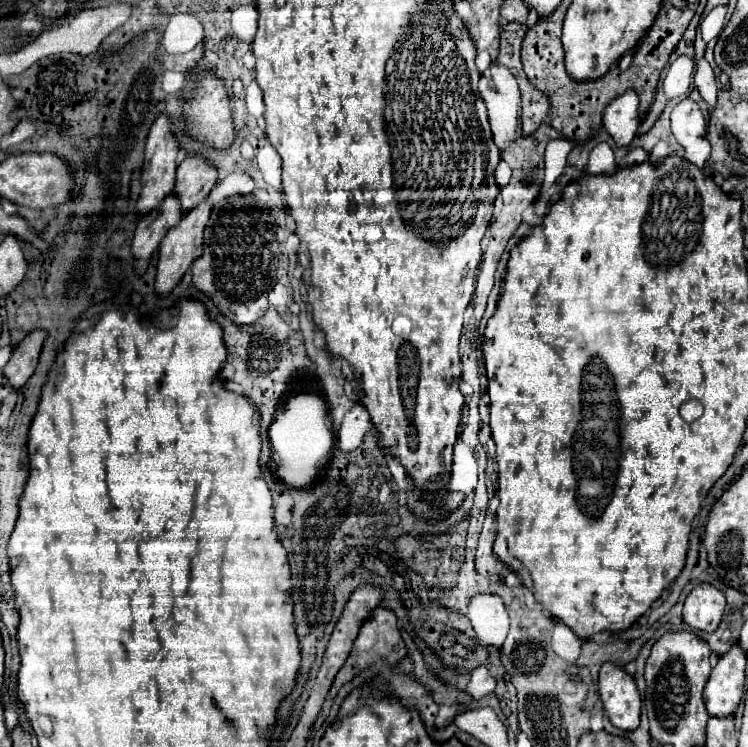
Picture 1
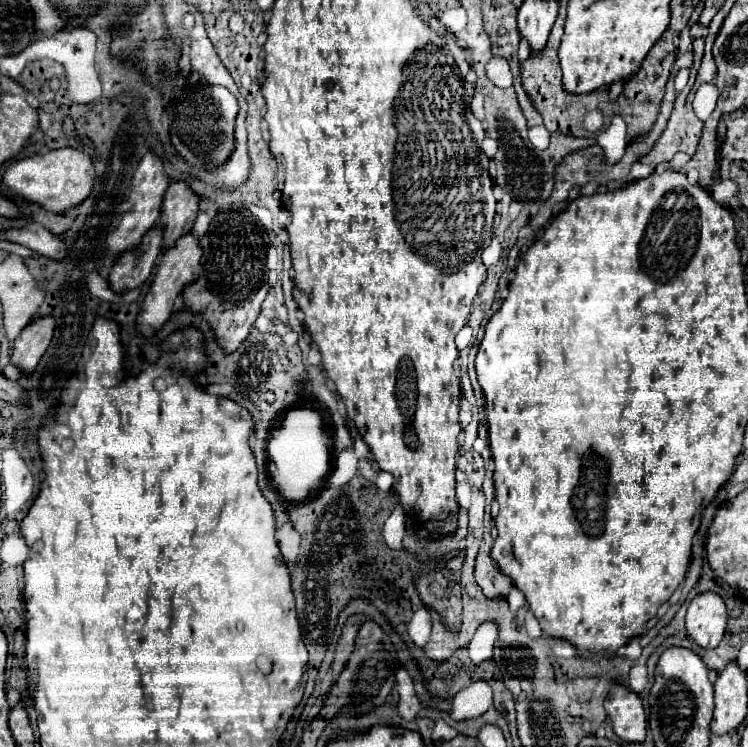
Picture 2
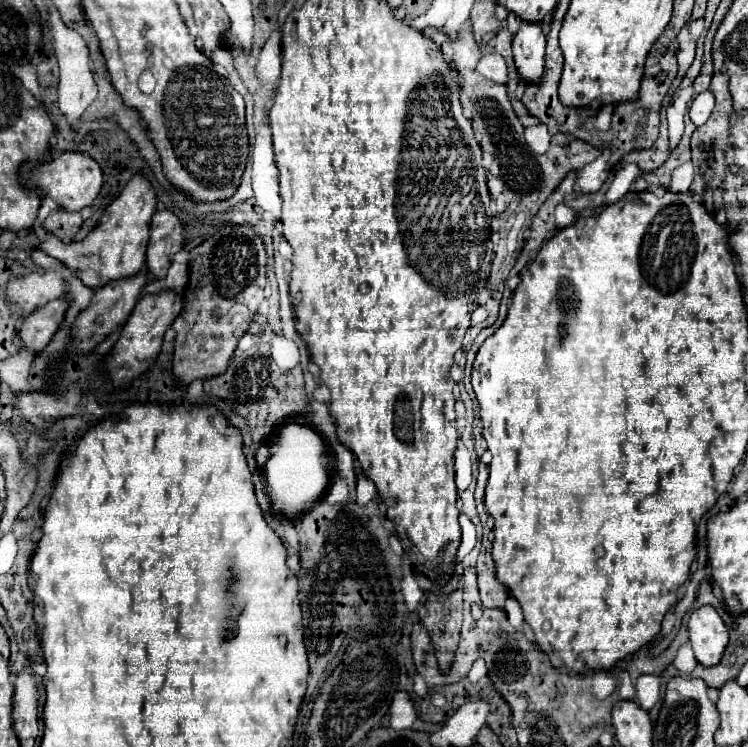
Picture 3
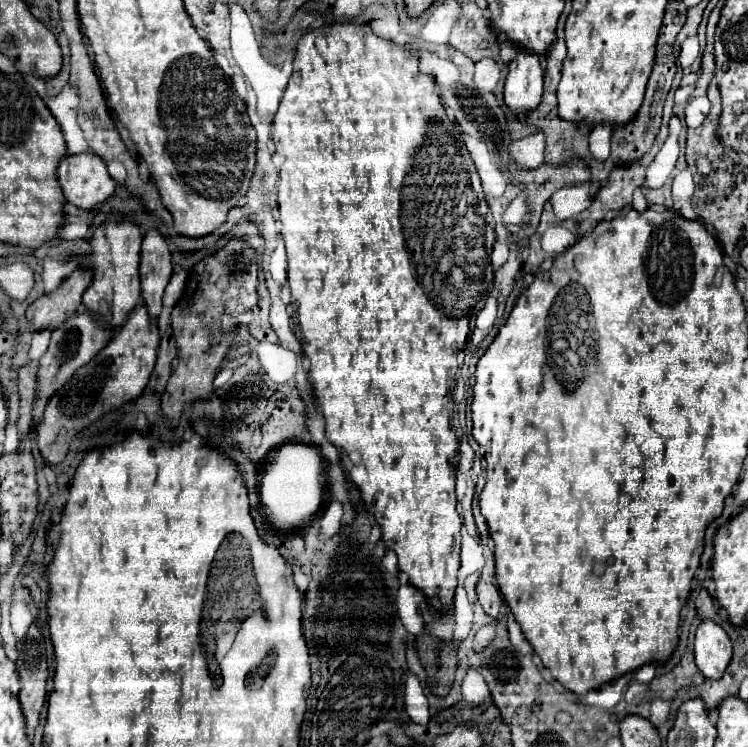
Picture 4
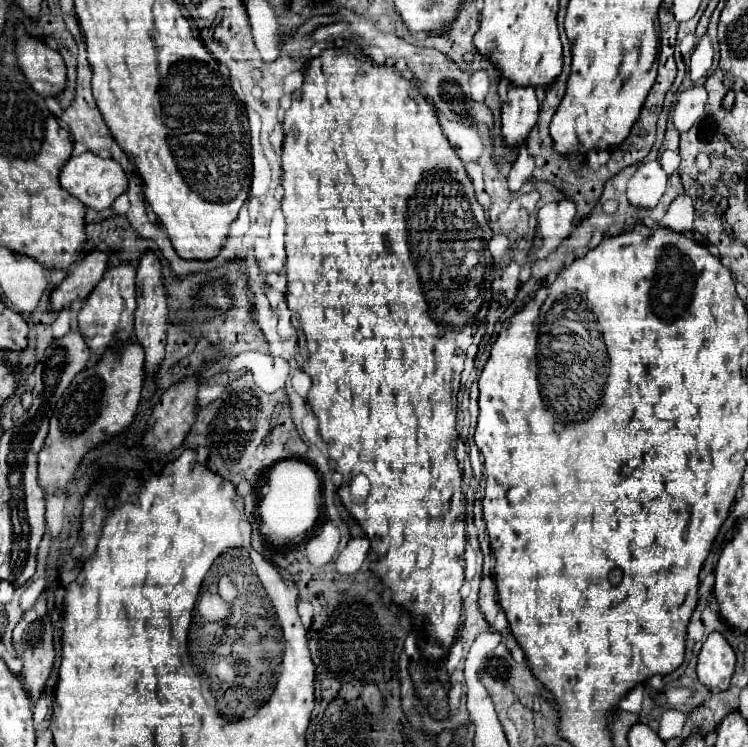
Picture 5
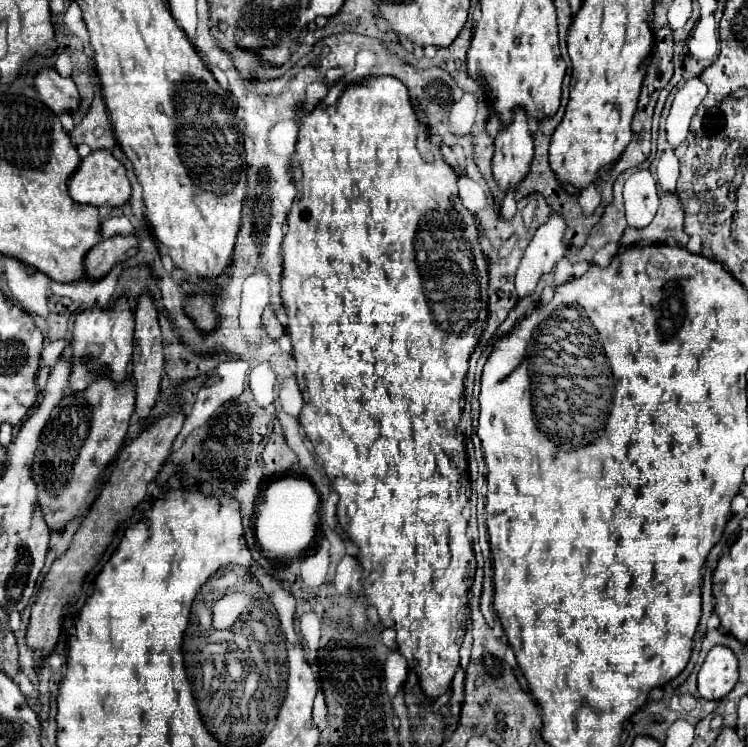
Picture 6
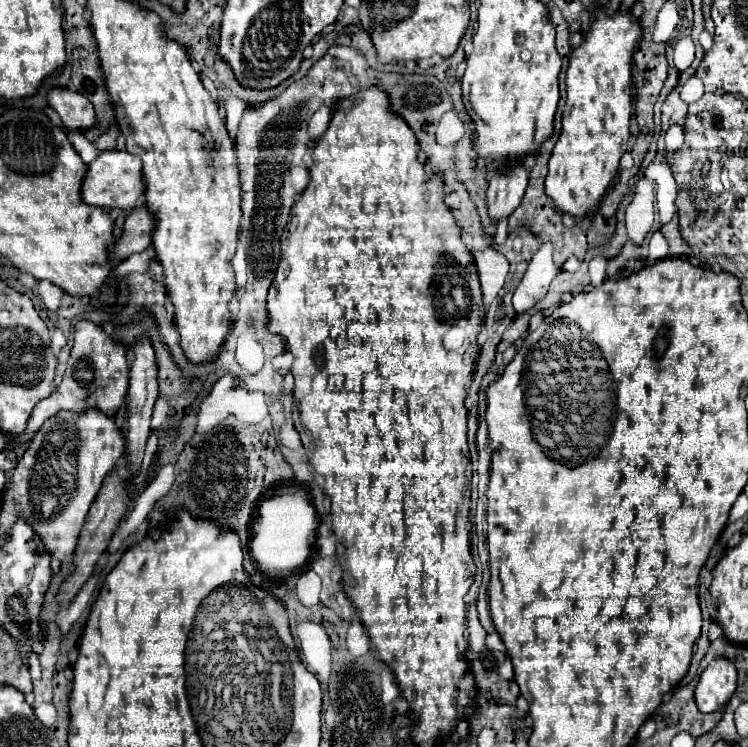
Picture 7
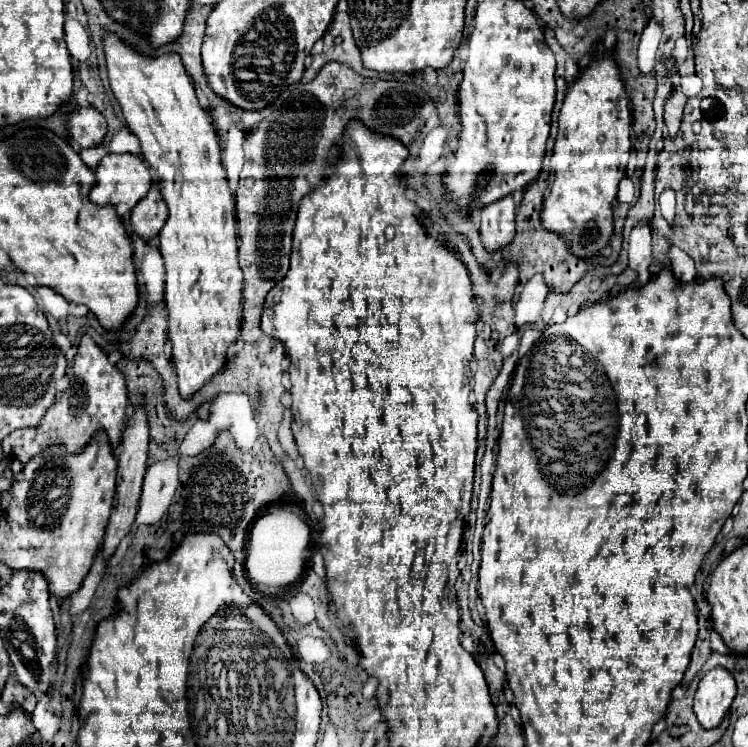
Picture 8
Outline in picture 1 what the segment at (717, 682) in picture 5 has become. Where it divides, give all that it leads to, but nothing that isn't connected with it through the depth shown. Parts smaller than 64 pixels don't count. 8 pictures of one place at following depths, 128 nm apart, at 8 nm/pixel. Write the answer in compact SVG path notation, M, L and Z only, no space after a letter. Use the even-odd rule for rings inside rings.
M700 584L688 594L682 616L690 628L712 632L720 626L724 606L726 598L718 588L710 584Z

